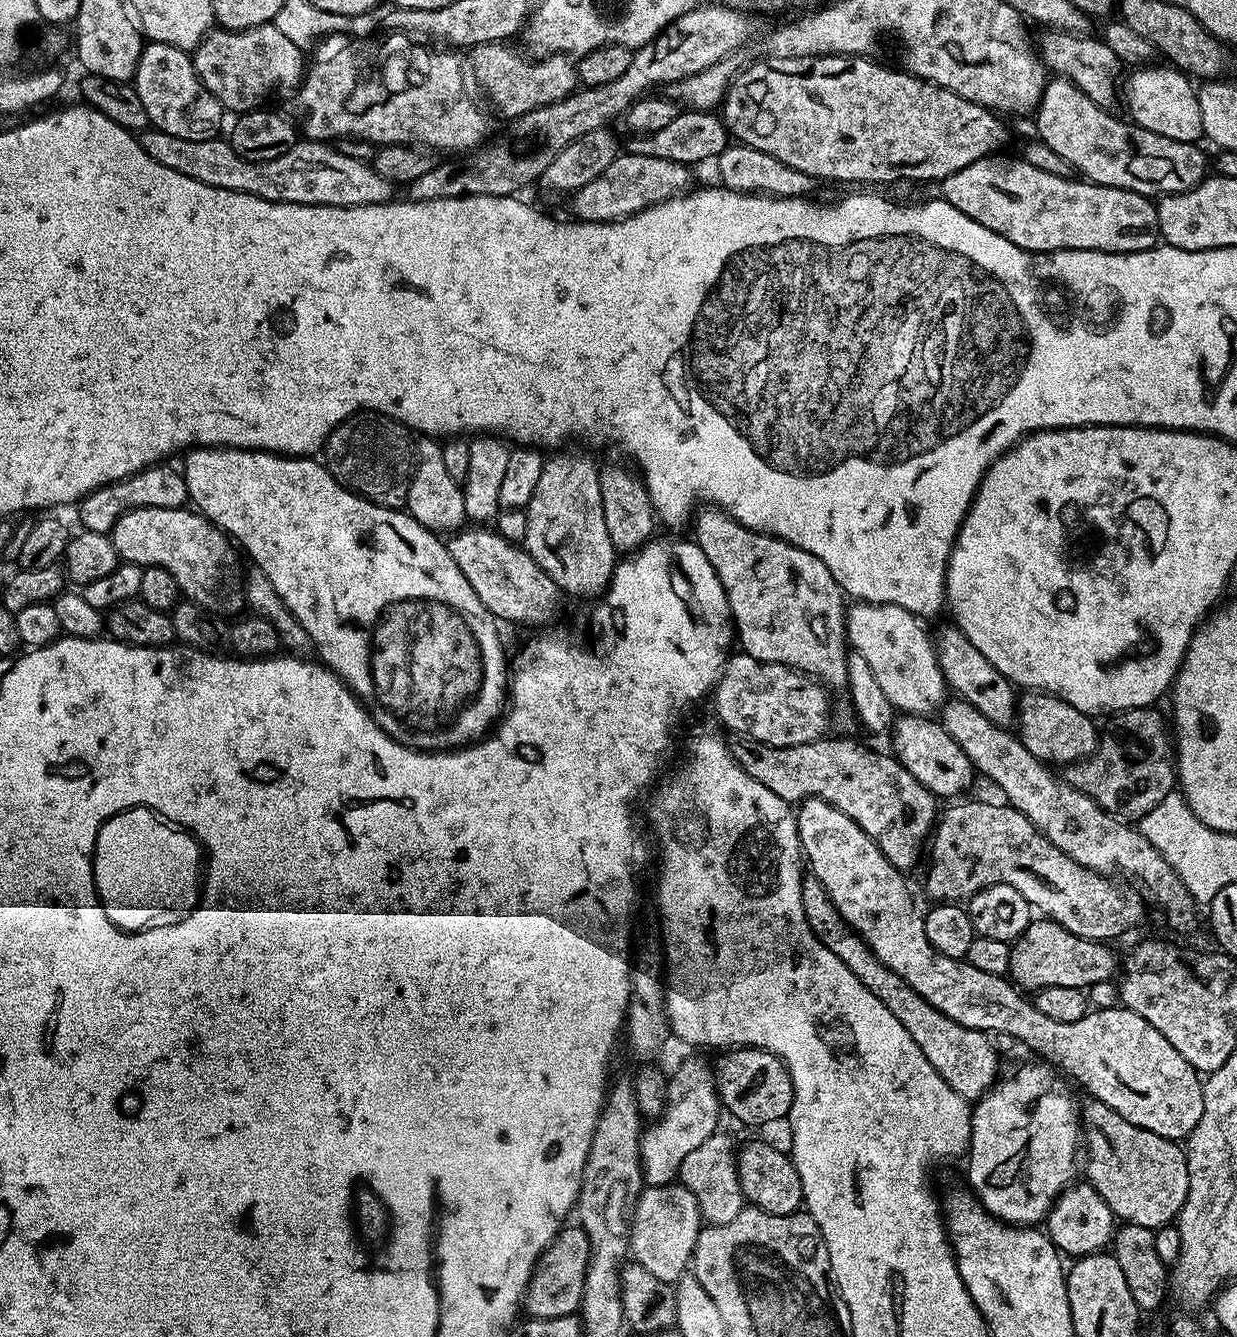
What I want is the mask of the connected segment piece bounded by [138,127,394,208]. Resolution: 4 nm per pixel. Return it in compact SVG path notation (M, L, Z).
M149 127L139 133L138 139L142 150L146 150L146 154L154 158L154 162L162 162L162 166L170 166L170 170L186 174L186 178L206 182L206 186L257 196L275 204L353 208L386 204L393 199L393 184L382 178L382 174L378 174L378 170L369 161L347 157L328 142L304 138L290 146L290 150L282 154L282 158L270 158L270 162L250 162L242 158L242 154L235 152L231 143L224 138L174 138L174 134L166 134Z

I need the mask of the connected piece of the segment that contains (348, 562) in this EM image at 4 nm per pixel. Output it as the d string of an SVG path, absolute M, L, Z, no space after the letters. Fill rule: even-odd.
M203 446L191 449L184 458L182 471L189 501L195 505L201 516L227 532L241 549L244 547L248 551L249 558L256 563L253 565L262 574L266 574L266 578L270 578L270 586L278 590L278 598L282 598L290 614L294 614L294 618L302 622L302 630L310 634L315 651L320 651L319 659L347 684L348 689L367 708L376 725L387 736L408 748L422 752L455 750L481 739L501 719L506 708L506 693L510 688L510 660L504 657L504 644L500 641L499 630L496 629L498 621L490 614L490 610L486 610L486 606L482 606L482 598L474 594L474 586L466 582L466 574L458 570L454 558L450 558L445 541L437 533L428 531L413 516L408 515L407 511L383 508L348 491L316 458Z

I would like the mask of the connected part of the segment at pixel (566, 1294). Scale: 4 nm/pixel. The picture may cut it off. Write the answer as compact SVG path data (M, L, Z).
M579 1226L561 1228L552 1244L544 1249L536 1269L532 1271L528 1291L524 1294L523 1311L529 1312L527 1315L533 1320L576 1316L586 1286L586 1266L591 1253L590 1238L586 1238Z

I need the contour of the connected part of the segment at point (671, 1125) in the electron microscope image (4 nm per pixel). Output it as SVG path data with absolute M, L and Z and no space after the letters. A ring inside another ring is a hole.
M692 1054L689 1060L684 1060L680 1064L680 1069L676 1073L671 1073L668 1081L668 1101L664 1107L664 1112L660 1119L649 1123L643 1129L640 1137L640 1163L644 1166L644 1179L647 1187L657 1188L673 1183L680 1175L682 1158L686 1154L691 1154L695 1148L702 1146L706 1138L710 1138L721 1127L720 1112L722 1116L722 1105L720 1096L716 1092L716 1078L710 1064L703 1060L703 1055Z

